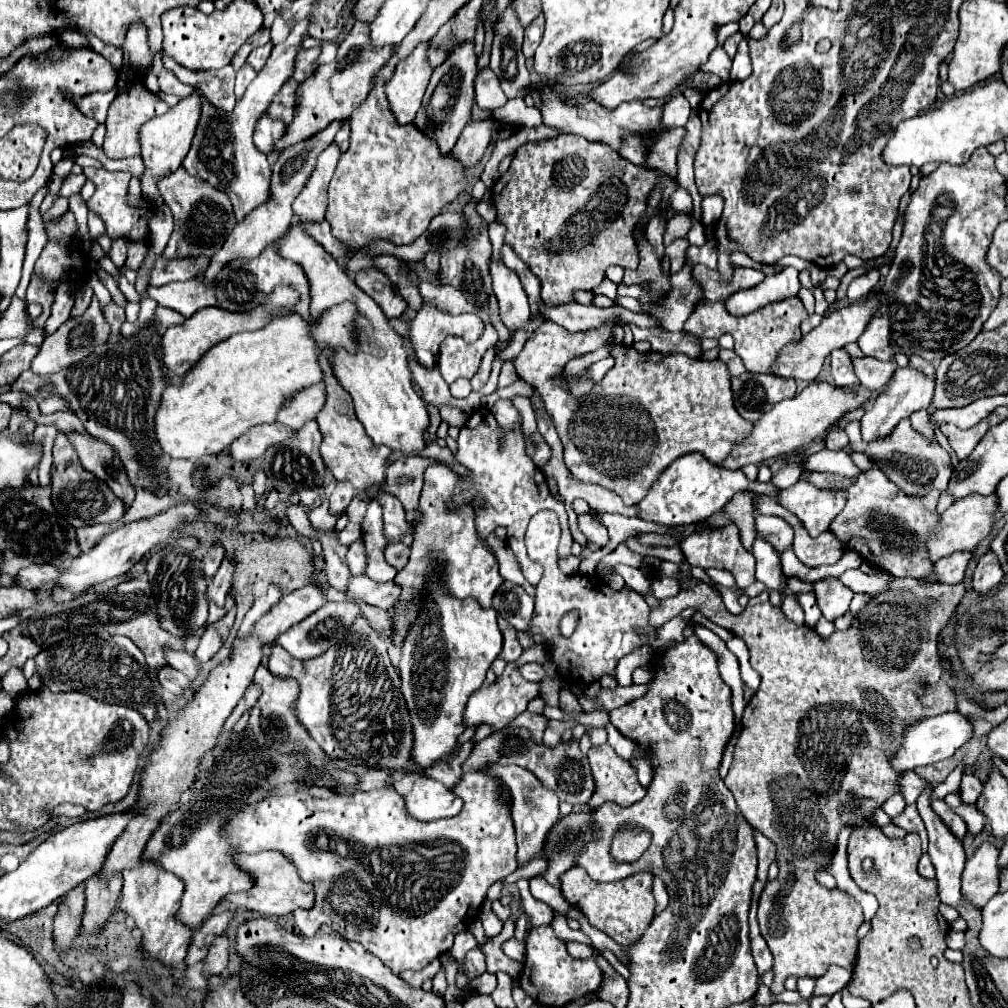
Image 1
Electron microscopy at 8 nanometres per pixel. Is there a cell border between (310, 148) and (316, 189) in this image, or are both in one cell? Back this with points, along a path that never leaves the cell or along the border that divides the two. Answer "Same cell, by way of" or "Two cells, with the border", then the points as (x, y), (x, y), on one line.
Two cells, with the border (293, 221), (292, 206), (295, 199), (297, 199), (299, 193), (303, 192), (305, 185), (307, 185), (311, 175), (315, 172), (319, 155), (334, 142)

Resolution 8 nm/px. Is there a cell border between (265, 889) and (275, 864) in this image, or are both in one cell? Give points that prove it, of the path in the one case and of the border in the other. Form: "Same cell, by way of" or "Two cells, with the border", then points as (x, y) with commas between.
Same cell, by way of (274, 877)

